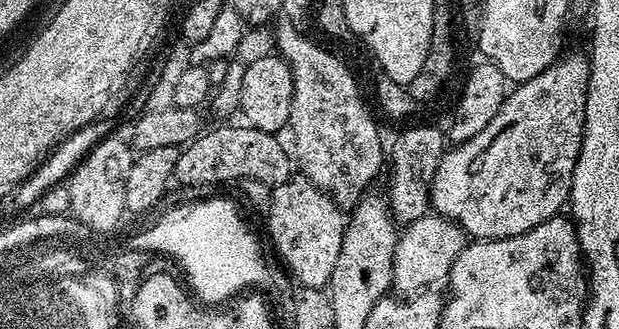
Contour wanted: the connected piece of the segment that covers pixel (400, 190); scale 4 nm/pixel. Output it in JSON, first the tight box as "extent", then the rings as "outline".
{"extent":[387,126,446,224],"outline":[[[413,126],[394,140],[393,150],[391,146],[393,175],[389,178],[389,194],[387,193],[389,213],[394,222],[408,224],[430,213],[431,186],[439,168],[439,160],[445,155],[446,149],[446,135],[442,131],[440,134],[433,126]]]}

